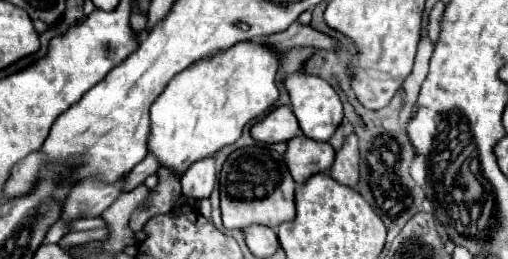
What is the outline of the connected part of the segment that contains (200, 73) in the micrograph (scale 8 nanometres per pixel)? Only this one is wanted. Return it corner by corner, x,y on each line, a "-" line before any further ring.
242,41
230,47
228,51
222,51
214,55
212,59
198,61
186,71
178,73
150,109
152,127
148,135
148,153
156,157
160,167
166,167
174,171
178,177
182,177
192,163
212,157
222,147
232,145
242,135
242,129
246,123
250,123
252,119
258,119
276,103
278,99
276,71
278,71
276,51
256,41

